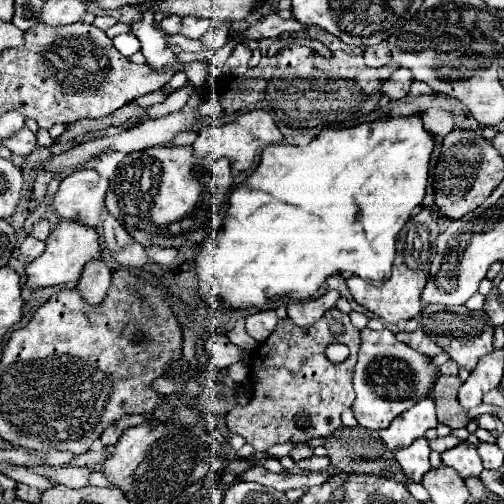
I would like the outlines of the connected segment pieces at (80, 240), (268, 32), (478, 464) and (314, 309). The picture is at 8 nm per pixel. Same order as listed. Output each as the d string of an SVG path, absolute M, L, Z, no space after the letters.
M62 220L54 226L50 236L46 238L44 254L26 266L26 274L28 274L26 286L44 288L44 286L78 282L82 276L82 268L90 260L102 260L102 246L100 246L98 230L90 228L88 224L78 224L78 220L68 220L68 222Z
M270 14L270 16L264 18L264 20L256 20L256 22L252 22L250 28L248 28L246 32L242 32L240 36L242 36L242 40L262 40L262 38L276 38L276 36L280 36L280 34L284 34L284 32L302 32L304 28L308 28L308 26L300 24L300 22L294 20L294 18L290 18L290 20L282 20L278 14Z
M460 442L456 448L442 452L442 464L454 468L460 478L478 476L482 472L482 460L470 442Z
M322 298L318 300L302 300L302 302L292 302L288 306L288 316L292 318L292 322L296 326L302 326L302 328L308 328L310 324L316 324L324 312L330 310L322 304Z

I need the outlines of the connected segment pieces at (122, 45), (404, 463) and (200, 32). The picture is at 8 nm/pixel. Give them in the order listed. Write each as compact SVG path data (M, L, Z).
M134 34L116 36L116 38L114 38L114 46L116 46L116 50L118 50L122 56L126 56L126 58L140 50L140 42L138 42L138 38L136 38Z
M418 438L408 448L402 448L402 450L396 452L396 460L398 460L402 472L412 482L420 482L422 476L430 470L428 456L430 456L430 446L428 446L426 438Z
M184 16L180 22L180 34L186 38L202 38L210 30L212 22L208 18L198 16Z

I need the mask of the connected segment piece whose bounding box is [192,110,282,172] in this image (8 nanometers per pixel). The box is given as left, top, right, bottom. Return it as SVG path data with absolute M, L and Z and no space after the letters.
M252 110L242 114L240 118L236 118L234 122L222 124L222 126L212 126L212 128L202 128L196 142L192 144L194 148L194 156L204 158L204 156L214 156L214 158L228 158L232 168L236 168L238 172L248 170L254 166L256 156L270 144L280 144L282 142L282 134L276 126L276 122L272 120L272 116L266 110Z

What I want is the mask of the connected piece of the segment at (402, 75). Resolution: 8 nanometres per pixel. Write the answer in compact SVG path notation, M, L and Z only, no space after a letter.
M400 68L400 70L394 72L394 76L392 76L390 80L382 82L382 92L384 92L386 96L398 100L398 98L408 96L408 90L410 90L412 82L414 82L412 72L410 72L408 68Z

